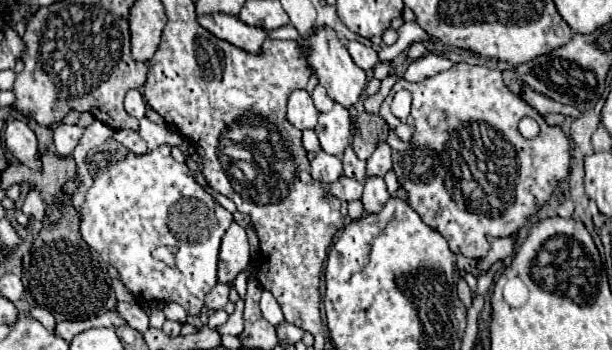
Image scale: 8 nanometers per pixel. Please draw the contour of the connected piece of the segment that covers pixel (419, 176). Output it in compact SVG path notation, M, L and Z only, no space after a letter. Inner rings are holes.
M460 62L450 70L426 78L424 82L406 82L400 78L386 96L380 108L380 116L390 128L386 142L392 146L394 172L400 186L408 192L410 206L428 226L438 230L448 240L454 254L462 254L466 258L480 260L490 250L490 238L512 236L518 232L526 220L550 200L556 186L568 176L570 140L564 136L560 126L548 126L544 116L540 116L520 94L514 94L506 88L502 72L488 66ZM402 88L412 92L412 112L406 118L406 124L412 124L416 132L410 142L402 142L396 136L394 130L398 124L402 124L402 120L390 112L390 100L394 92ZM524 116L534 118L542 128L542 132L532 140L526 140L518 132L518 122ZM474 126L488 126L492 132L472 132Z

